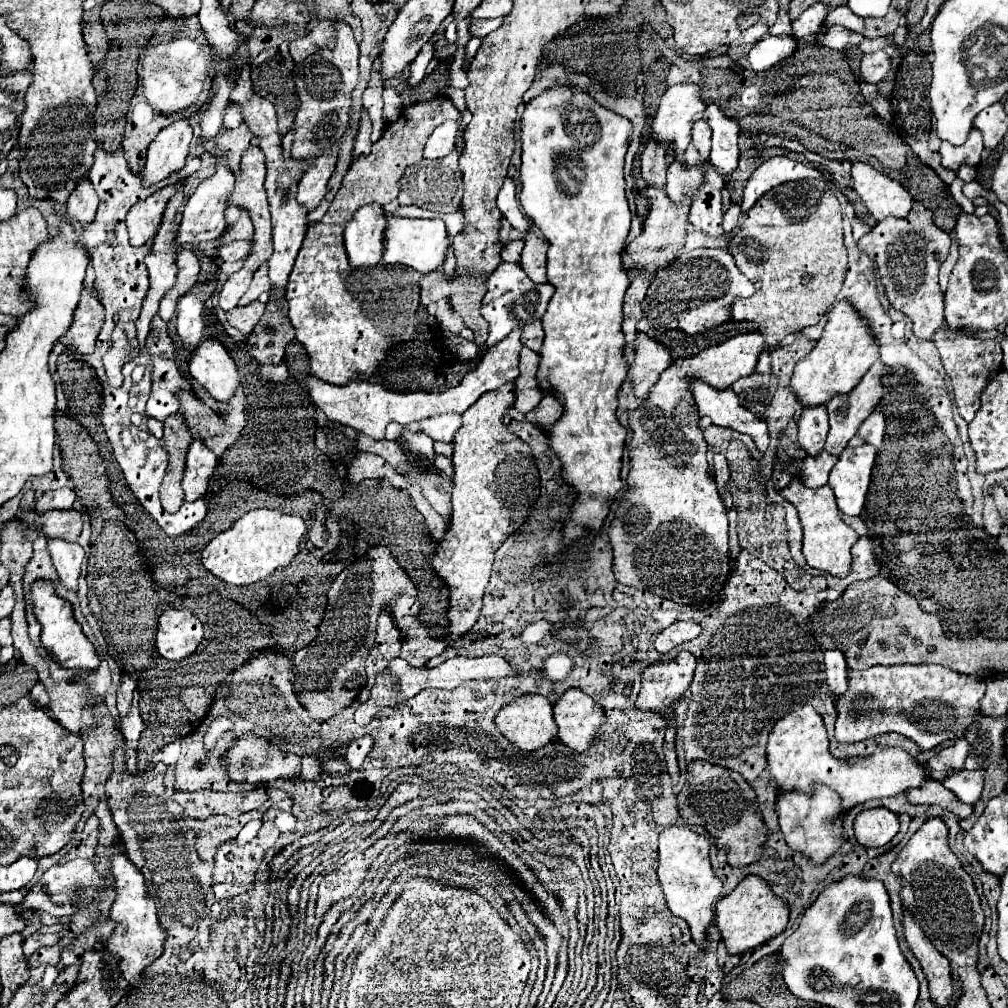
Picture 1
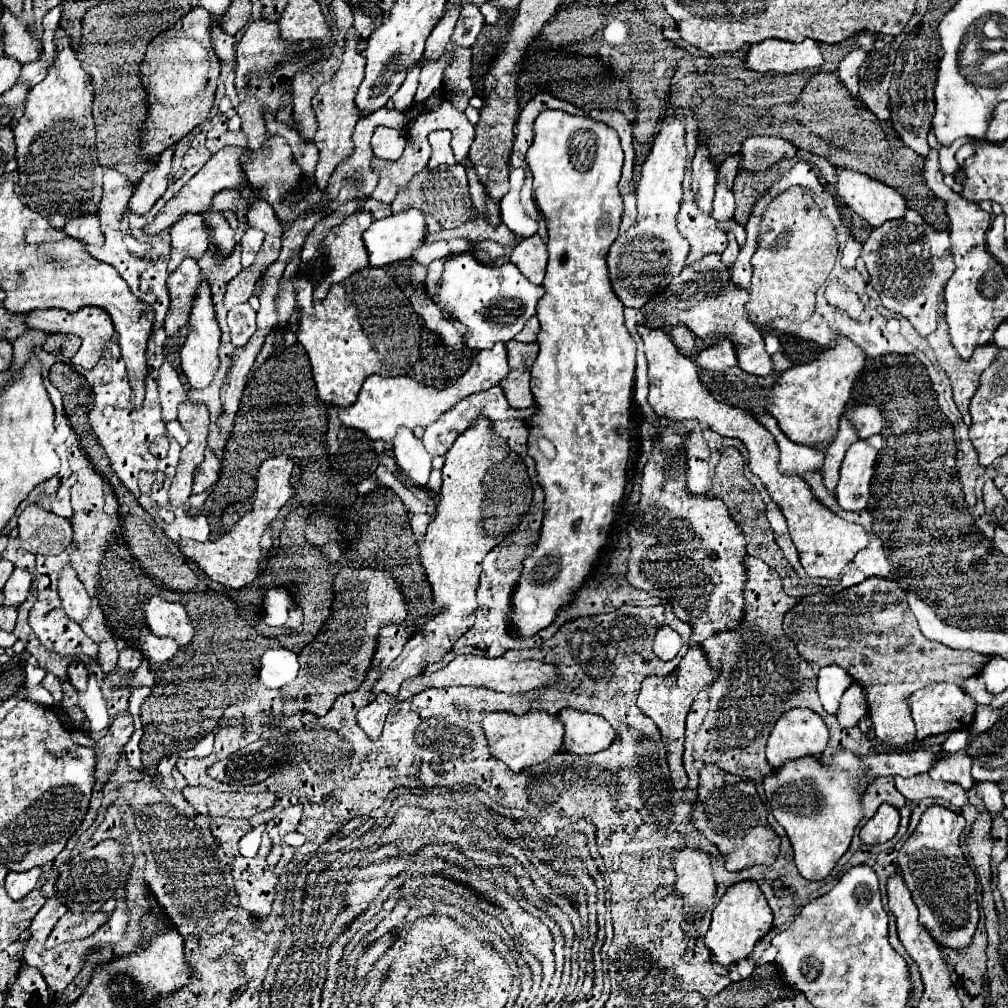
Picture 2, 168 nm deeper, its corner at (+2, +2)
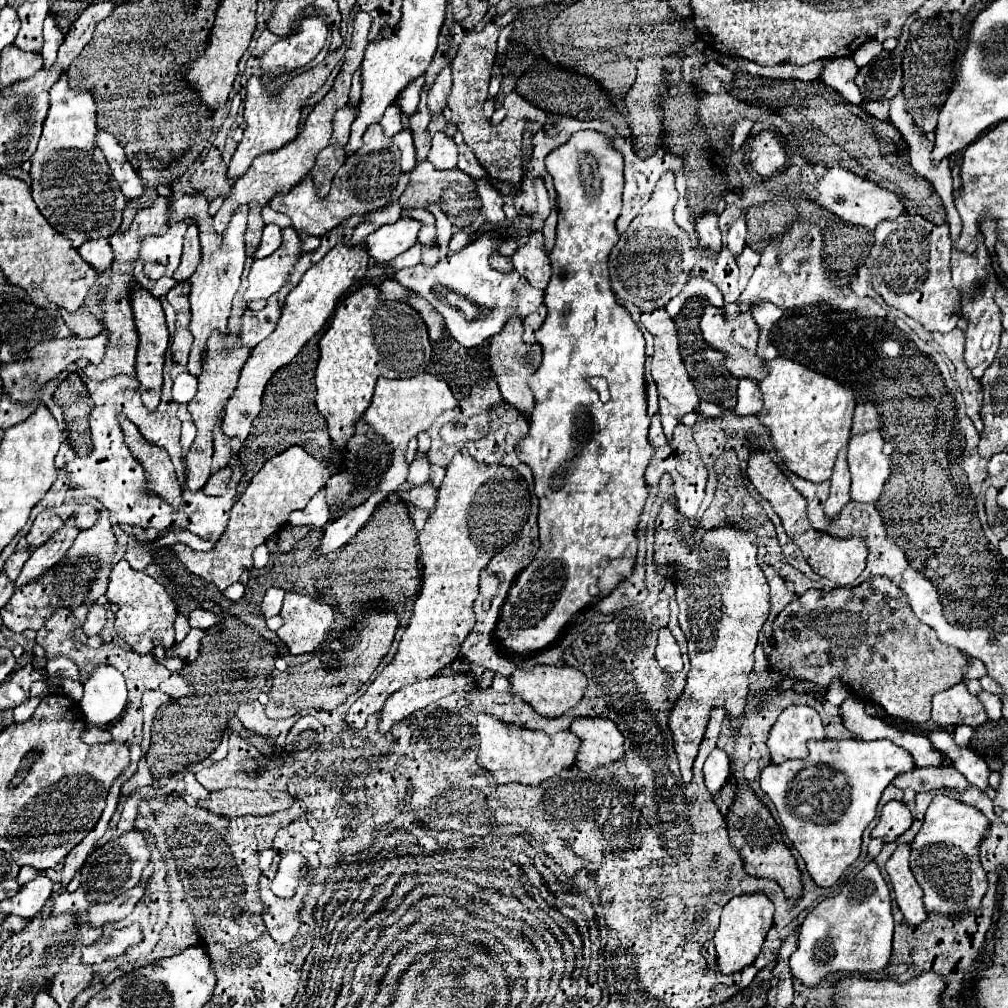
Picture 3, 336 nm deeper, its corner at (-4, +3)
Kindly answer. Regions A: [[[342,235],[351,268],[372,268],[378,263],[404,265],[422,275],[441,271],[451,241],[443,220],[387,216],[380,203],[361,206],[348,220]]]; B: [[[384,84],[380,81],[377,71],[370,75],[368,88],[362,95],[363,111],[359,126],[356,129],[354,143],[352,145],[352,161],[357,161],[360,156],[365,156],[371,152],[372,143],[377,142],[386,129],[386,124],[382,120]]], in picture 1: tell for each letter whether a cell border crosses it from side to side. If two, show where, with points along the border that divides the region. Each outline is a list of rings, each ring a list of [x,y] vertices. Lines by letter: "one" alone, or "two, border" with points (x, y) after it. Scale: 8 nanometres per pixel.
A: two, border (387, 216), (382, 232), (382, 255), (379, 260), (380, 262)
B: two, border (364, 108), (371, 124), (369, 138), (372, 142)

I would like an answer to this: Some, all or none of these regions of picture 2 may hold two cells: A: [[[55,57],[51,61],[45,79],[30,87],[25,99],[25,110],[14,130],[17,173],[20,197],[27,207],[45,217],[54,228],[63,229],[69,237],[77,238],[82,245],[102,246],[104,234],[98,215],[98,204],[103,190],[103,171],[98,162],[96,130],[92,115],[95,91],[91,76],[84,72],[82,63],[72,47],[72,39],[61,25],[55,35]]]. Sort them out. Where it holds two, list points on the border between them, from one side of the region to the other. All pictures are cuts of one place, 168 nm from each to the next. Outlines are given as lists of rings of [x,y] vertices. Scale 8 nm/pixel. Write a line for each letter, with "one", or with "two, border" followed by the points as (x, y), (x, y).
A: two, border (97, 213), (80, 213), (71, 217), (62, 228)

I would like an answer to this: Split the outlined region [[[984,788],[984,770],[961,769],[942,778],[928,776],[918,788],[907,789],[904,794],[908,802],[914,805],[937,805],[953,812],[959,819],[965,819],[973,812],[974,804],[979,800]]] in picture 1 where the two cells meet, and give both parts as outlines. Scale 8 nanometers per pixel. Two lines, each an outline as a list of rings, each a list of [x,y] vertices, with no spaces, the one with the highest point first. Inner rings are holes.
[[[961,769],[939,781],[965,804],[974,805],[984,788],[984,770]]]
[[[928,776],[918,788],[907,789],[904,794],[914,805],[937,805],[953,812],[959,819],[965,819],[973,812],[974,805],[965,804],[951,790],[945,788],[939,778]]]

